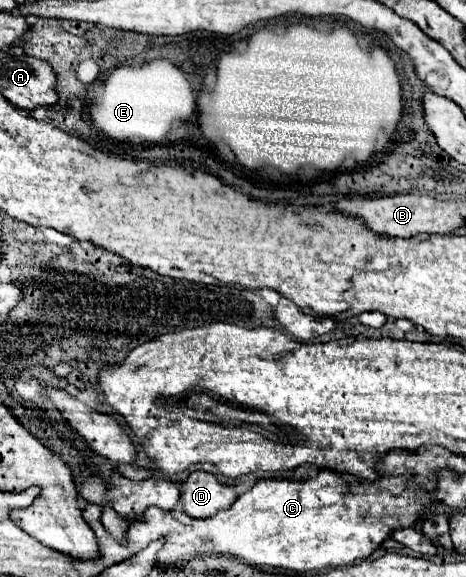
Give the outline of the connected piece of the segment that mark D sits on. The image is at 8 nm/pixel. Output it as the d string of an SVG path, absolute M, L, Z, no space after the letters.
M193 471L187 481L181 483L181 509L195 519L213 517L229 509L235 497L237 493L233 487L219 483L215 475L205 471Z

